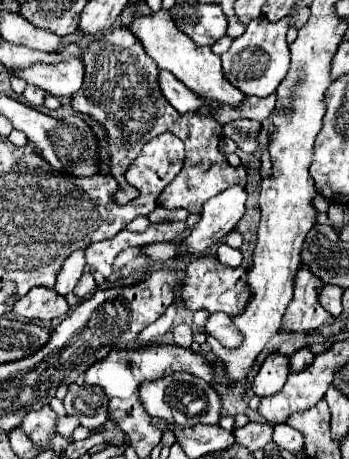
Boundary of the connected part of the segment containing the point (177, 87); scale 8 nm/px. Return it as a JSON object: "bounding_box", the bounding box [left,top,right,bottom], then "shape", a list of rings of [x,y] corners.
{"bounding_box":[158,69,208,113],"shape":[[[160,69],[158,83],[160,83],[160,89],[162,89],[164,97],[168,99],[168,103],[180,113],[188,113],[188,111],[198,109],[200,105],[208,105],[196,93],[190,93],[190,89],[186,89],[186,85],[182,85],[172,73],[166,73]]]}

